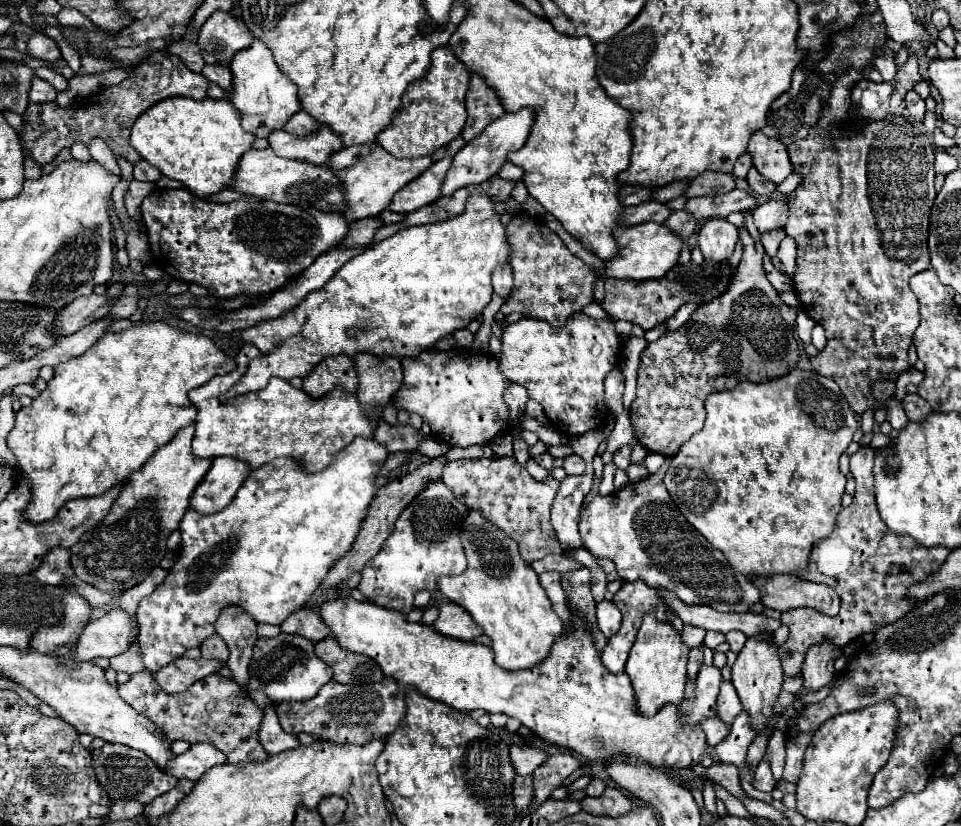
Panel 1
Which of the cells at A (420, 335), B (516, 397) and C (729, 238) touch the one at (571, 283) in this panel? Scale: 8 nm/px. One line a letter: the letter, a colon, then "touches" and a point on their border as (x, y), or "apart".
A: touches (508, 243)
B: apart
C: apart

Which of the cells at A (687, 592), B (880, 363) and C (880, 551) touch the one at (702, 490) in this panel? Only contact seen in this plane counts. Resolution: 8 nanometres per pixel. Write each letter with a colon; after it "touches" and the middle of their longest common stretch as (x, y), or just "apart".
A: touches (699, 531)
B: touches (840, 390)
C: touches (817, 542)

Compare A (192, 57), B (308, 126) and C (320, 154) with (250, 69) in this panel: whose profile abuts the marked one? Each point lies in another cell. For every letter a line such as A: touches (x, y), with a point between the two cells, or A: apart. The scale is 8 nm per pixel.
A: apart
B: touches (290, 117)
C: touches (273, 131)

